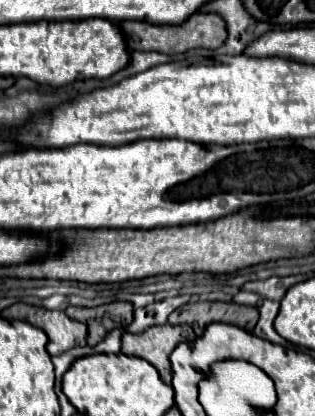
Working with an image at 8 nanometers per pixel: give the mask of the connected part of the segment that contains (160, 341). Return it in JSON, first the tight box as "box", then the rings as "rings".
{"box":[121,324,187,384],"rings":[[[171,324],[153,326],[141,334],[125,332],[121,338],[121,352],[151,362],[157,368],[161,380],[165,384],[171,384],[169,354],[185,338],[187,338],[185,328],[183,326],[171,326]]]}

